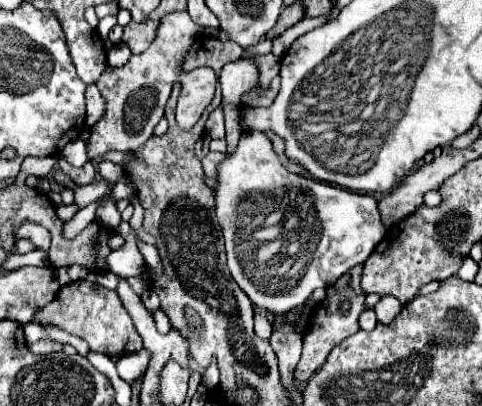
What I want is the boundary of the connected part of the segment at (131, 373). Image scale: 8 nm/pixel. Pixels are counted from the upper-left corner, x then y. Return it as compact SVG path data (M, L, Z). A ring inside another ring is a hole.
M143 349L135 351L135 353L129 353L129 355L123 355L121 361L117 363L119 377L133 387L145 375L145 371L149 367L147 365L149 359L151 359L151 355L147 351L143 351Z

